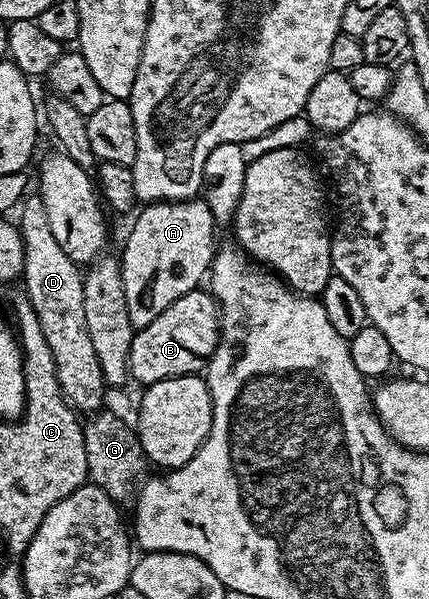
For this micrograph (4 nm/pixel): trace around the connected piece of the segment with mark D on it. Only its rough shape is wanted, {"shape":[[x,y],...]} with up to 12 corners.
{"shape":[[42,198],[18,210],[22,280],[64,397],[80,414],[109,386],[85,323],[83,273]]}

